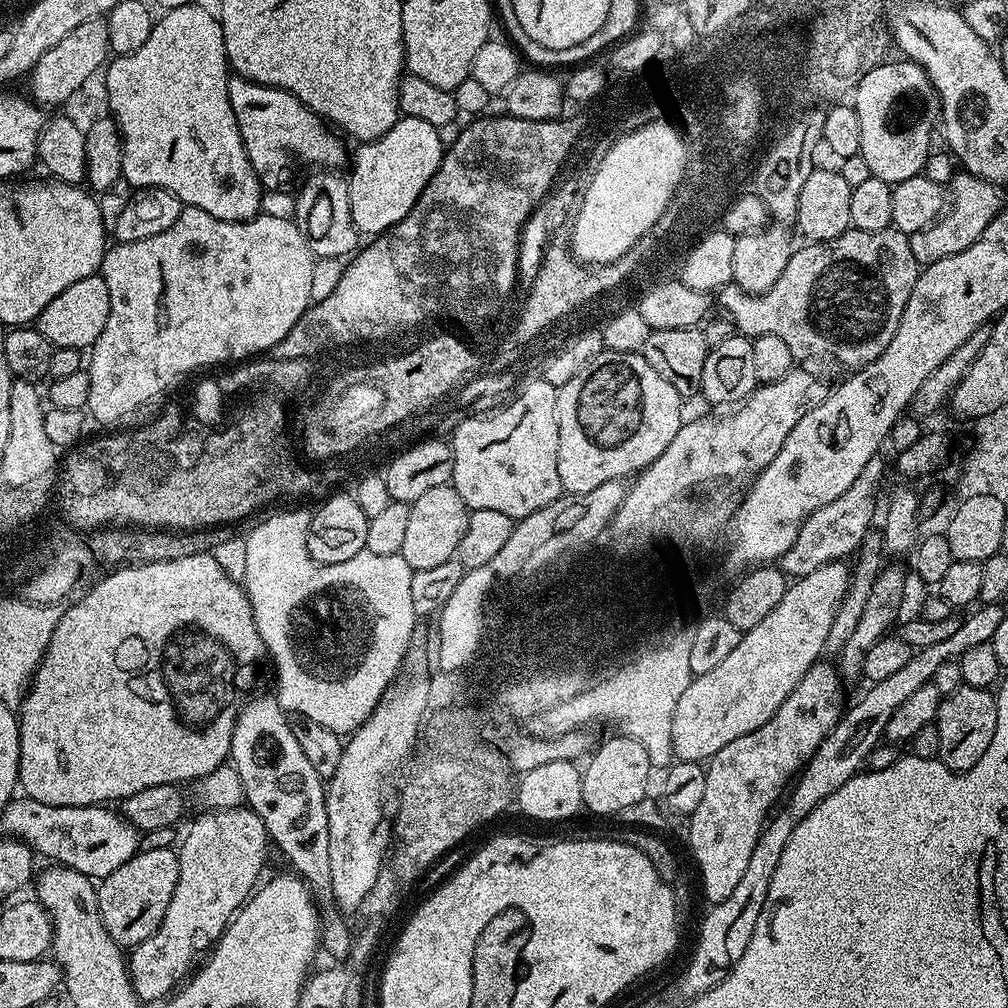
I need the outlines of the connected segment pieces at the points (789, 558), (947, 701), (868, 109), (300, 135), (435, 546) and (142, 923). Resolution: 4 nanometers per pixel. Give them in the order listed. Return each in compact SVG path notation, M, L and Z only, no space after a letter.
M865 477L856 479L845 494L807 516L791 549L780 559L780 568L785 575L792 578L805 576L824 564L841 561L846 558L844 556L853 555L859 549L871 529L870 522L874 514L874 506L870 503L874 490L866 481Z
M961 684L954 694L943 697L936 711L934 721L938 730L938 759L949 772L965 772L970 770L986 754L986 746L990 746L990 738L994 738L994 726L998 726L998 706L995 695L989 689L975 688L969 684Z
M900 58L897 64L883 62L861 78L854 95L854 107L858 114L860 150L858 155L870 166L872 175L887 184L895 186L906 178L921 175L930 155L932 144L932 123L938 120L938 101L932 85L923 72L907 58Z
M235 74L228 77L228 93L246 158L250 158L250 166L254 166L256 177L265 189L279 189L280 179L295 160L300 164L316 164L312 166L320 170L340 170L343 164L345 167L345 141L294 94L256 84Z
M451 483L434 486L434 490L426 490L422 498L411 501L410 522L406 525L406 535L402 537L400 555L406 558L413 572L430 570L430 566L439 566L455 557L458 542L462 542L462 534L468 525L469 511Z
M172 848L136 852L130 862L118 866L114 874L99 881L96 901L104 929L121 949L131 950L146 942L158 930L162 918L166 918L166 906L174 898L174 886L178 886L179 855Z

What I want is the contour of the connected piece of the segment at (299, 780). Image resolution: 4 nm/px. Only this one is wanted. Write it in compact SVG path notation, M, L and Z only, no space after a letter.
M276 698L270 700L252 700L239 709L232 735L231 763L234 765L244 787L247 807L262 818L268 831L268 839L280 847L280 852L293 864L295 871L313 889L327 889L332 883L330 874L330 830L326 818L325 781L320 779L317 770L311 766L305 751L299 746L288 721L289 713L284 710Z

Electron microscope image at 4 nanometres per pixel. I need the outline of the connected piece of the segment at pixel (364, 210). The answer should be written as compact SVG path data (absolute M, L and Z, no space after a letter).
M404 116L382 138L361 143L356 157L351 157L352 176L347 177L350 208L356 231L379 234L393 228L418 202L422 190L438 170L445 146L439 141L439 130L422 122L422 118Z

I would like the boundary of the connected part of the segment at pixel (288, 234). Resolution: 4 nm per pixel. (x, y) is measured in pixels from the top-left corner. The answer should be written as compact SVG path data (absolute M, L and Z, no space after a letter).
M181 207L178 214L178 222L170 226L170 230L162 230L162 234L154 234L154 238L142 238L142 242L116 242L105 251L102 265L102 275L106 282L106 290L110 290L110 318L106 318L106 326L102 326L102 334L92 343L90 355L86 360L86 371L90 378L90 394L86 412L94 414L102 420L112 420L127 412L134 404L148 399L152 393L160 392L160 389L175 389L176 383L184 380L184 373L191 372L197 364L218 362L225 357L231 357L235 362L244 362L247 356L256 356L259 352L267 353L276 343L282 339L298 322L303 312L307 312L312 299L310 298L310 274L314 257L308 240L304 237L301 225L286 218L270 218L263 214L257 214L251 220L223 220L214 218L214 214L206 214L206 210Z

